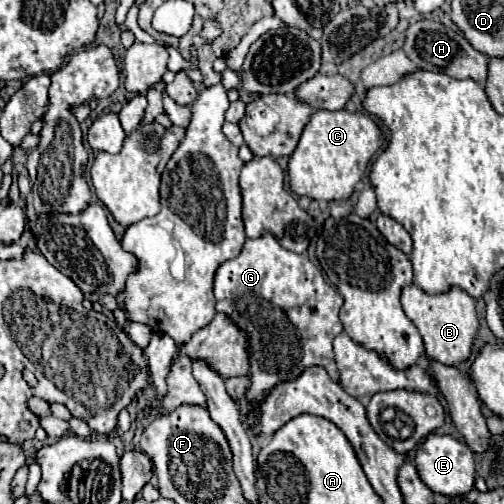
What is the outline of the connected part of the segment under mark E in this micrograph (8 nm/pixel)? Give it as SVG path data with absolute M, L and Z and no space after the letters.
M436 432L430 434L416 448L414 462L416 462L418 476L432 492L444 496L458 496L458 494L468 494L474 488L474 454L466 444L458 442L448 434L436 434Z

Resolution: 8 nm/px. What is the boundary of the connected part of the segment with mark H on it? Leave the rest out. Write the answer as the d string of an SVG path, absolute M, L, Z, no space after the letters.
M424 18L418 20L414 24L408 26L406 30L406 42L404 42L404 54L420 68L424 70L432 70L432 72L442 72L448 74L452 78L464 80L464 78L472 78L478 84L486 82L486 74L488 74L488 56L484 52L478 52L470 46L470 42L466 40L466 36L462 36L462 32L452 30L448 26L444 26L442 22Z

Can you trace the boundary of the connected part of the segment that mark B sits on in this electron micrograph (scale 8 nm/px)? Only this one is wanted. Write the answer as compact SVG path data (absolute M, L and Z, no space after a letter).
M410 284L402 288L402 308L406 316L416 324L428 358L454 366L470 356L472 342L478 332L478 316L474 310L474 298L462 292L462 288L448 288L446 292L434 296L422 292L422 288L416 284Z

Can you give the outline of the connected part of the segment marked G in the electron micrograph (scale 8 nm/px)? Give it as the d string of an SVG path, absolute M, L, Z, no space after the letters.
M262 234L260 238L248 238L242 246L242 252L234 260L226 260L218 266L214 274L214 296L216 310L228 314L242 330L248 334L250 342L250 378L252 386L248 390L248 400L258 404L264 396L284 380L292 380L302 374L304 368L312 364L320 364L328 370L328 374L338 380L338 368L332 352L332 340L342 332L342 322L338 312L344 304L342 296L326 284L322 272L308 260L306 254L296 254L278 244L272 234Z

